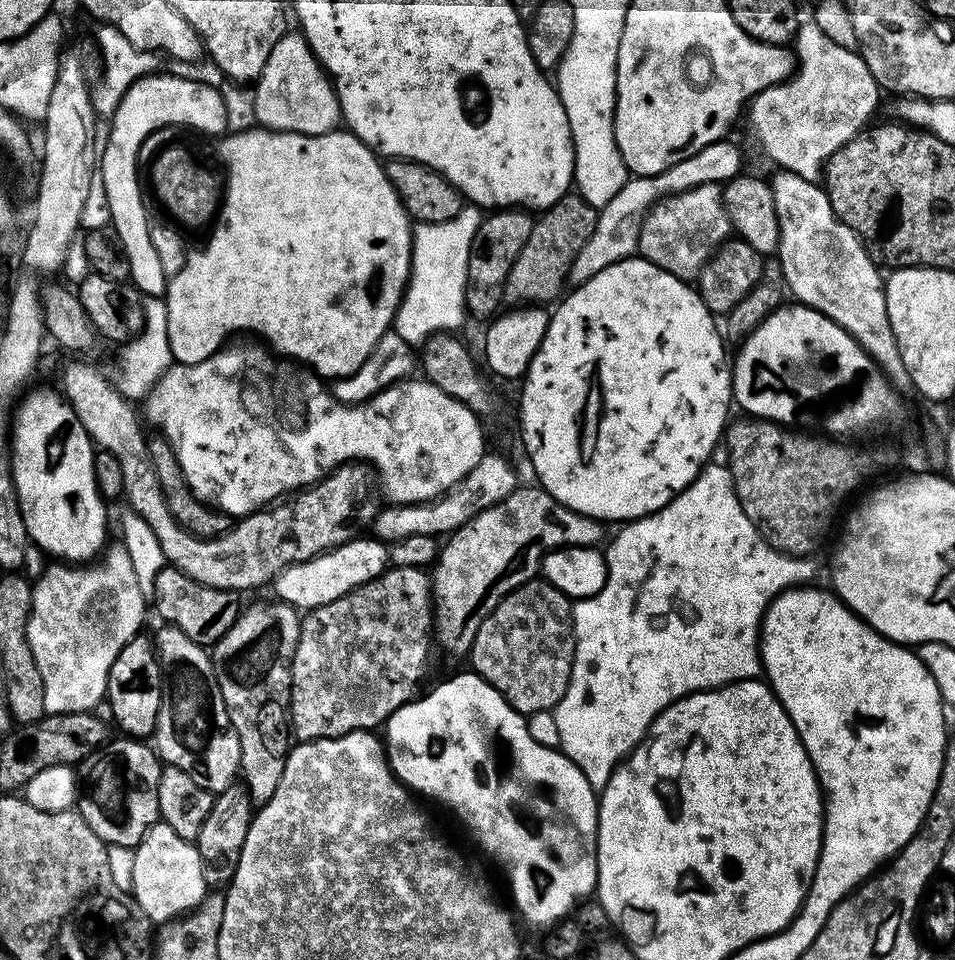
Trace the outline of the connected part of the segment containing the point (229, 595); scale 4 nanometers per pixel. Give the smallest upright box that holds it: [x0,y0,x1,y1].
[153,566,242,646]

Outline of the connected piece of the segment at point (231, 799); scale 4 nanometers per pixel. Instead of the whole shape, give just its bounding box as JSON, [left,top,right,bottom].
[194,782,253,889]

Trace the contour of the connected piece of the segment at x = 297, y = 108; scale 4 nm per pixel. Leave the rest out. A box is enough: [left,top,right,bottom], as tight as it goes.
[253,30,343,136]

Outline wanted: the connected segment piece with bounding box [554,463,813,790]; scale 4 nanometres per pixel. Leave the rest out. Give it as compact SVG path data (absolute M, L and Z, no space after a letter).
M709 463L707 466L700 469L699 474L694 478L694 482L690 482L690 486L686 486L686 490L682 490L672 501L666 506L662 506L658 511L651 512L648 516L641 516L638 520L629 520L623 525L624 528L616 537L607 541L606 547L603 549L604 561L608 567L608 577L602 586L602 590L598 590L598 594L588 596L584 600L576 600L572 605L572 630L576 633L576 657L572 663L572 673L570 674L570 682L566 686L566 694L557 702L554 715L558 722L558 738L560 739L559 751L570 758L570 762L574 762L574 766L578 766L578 770L582 770L582 774L586 774L586 782L590 782L590 786L597 790L603 790L606 782L610 782L612 771L616 769L616 765L621 760L627 757L628 753L640 743L648 734L648 727L654 722L654 718L662 710L666 710L676 700L682 699L684 696L689 696L691 692L705 692L708 688L720 688L723 684L733 684L735 680L751 680L761 675L762 669L760 666L760 624L764 621L764 611L767 610L773 598L780 592L793 586L804 586L809 583L808 580L812 576L812 560L802 556L787 556L786 553L780 552L776 548L772 548L760 536L755 526L750 522L750 518L746 514L746 510L742 510L742 502L738 502L738 494L734 490L734 482L732 474L728 468L722 466L714 466Z

